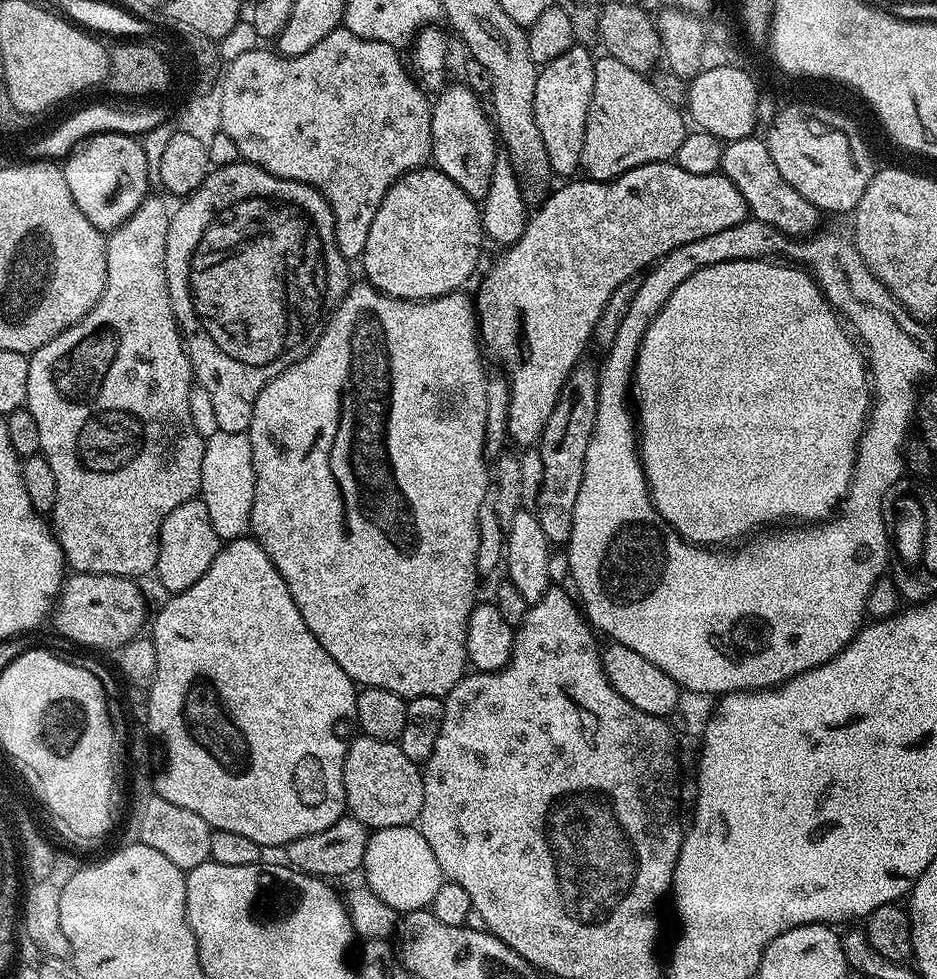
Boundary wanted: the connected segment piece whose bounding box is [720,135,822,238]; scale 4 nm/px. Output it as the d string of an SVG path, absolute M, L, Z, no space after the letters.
M755 135L738 138L725 143L720 172L734 186L738 186L738 194L746 198L751 219L766 222L766 226L774 226L789 238L796 238L799 232L812 232L820 224L822 213L814 207L790 182L778 174L778 166L774 166L774 158L770 158L770 150L763 139L756 140Z

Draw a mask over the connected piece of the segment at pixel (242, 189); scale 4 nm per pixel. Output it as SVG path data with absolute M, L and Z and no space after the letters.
M247 162L227 164L221 168L212 168L208 177L198 186L198 190L183 197L180 204L171 213L166 234L166 282L170 290L172 312L180 329L185 348L188 349L188 361L192 364L195 383L204 387L208 395L208 404L212 407L212 416L216 419L215 427L222 432L247 433L250 418L254 414L254 402L258 394L275 376L285 372L292 364L297 364L318 342L322 331L322 317L326 309L336 308L342 302L348 289L354 283L350 261L338 250L336 245L336 227L332 208L326 198L314 186L278 178L266 170Z

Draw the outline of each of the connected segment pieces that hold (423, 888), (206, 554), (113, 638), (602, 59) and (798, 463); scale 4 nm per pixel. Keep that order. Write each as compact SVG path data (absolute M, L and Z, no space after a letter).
M416 826L375 829L368 837L363 876L366 887L378 898L382 898L382 902L386 902L386 906L390 906L397 914L427 909L442 882L438 858L434 858L430 842L426 842Z
M203 499L182 502L182 506L174 506L174 510L170 510L162 522L154 576L160 579L165 593L175 594L186 590L194 586L194 582L198 582L206 570L210 570L210 562L214 562L221 547L221 538L210 522L210 514Z
M89 572L69 575L50 613L50 624L56 627L55 635L72 640L84 650L121 648L126 642L141 635L150 620L144 592L136 584L139 583L135 579L126 576L95 576Z
M607 54L597 55L595 62L594 94L580 159L583 175L589 180L613 180L643 164L671 161L690 131L685 113L666 102L645 73L630 70Z
M761 258L759 260L727 260L726 262L718 262L717 264L711 264L705 268L700 268L694 274L690 274L690 278L686 278L686 282L682 282L678 286L678 290L674 290L674 294L670 294L666 306L662 306L662 310L658 310L658 314L650 322L650 326L647 328L646 334L640 343L640 349L636 355L636 364L632 367L630 400L634 405L635 419L638 421L638 451L640 454L640 465L644 471L644 481L648 484L648 496L652 500L653 506L658 510L658 514L662 514L662 518L668 525L670 525L683 540L688 541L690 544L699 544L701 546L728 546L733 542L743 541L745 538L759 533L769 526L780 526L785 522L823 522L829 519L829 517L839 509L844 495L848 492L850 482L852 481L852 471L856 465L856 448L860 444L860 436L864 432L864 425L868 422L872 401L874 399L865 353L861 351L861 349L860 352L856 349L856 347L858 347L857 341L853 339L849 329L842 323L837 309L833 308L832 305L828 303L828 299L824 297L823 290L816 285L815 279L813 279L803 267L795 266L796 268L791 268L788 264L772 263L776 262L768 258Z

